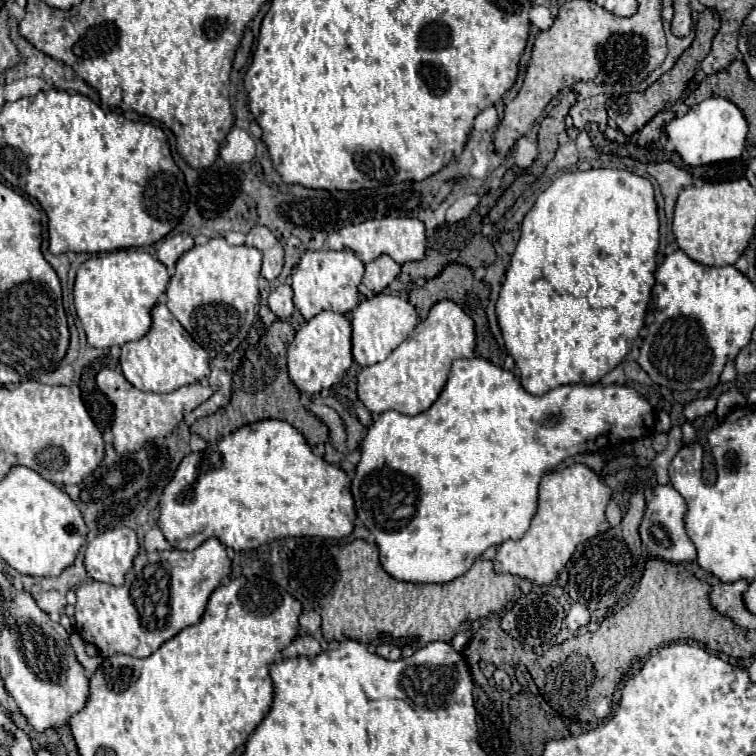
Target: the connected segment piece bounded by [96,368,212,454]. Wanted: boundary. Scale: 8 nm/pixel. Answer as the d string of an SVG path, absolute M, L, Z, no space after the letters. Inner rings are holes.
M104 368L104 370L98 372L96 384L98 384L98 388L114 404L114 424L112 424L112 432L114 432L114 448L116 448L118 454L136 452L148 440L152 440L152 438L164 438L164 436L172 434L172 430L184 418L184 404L186 404L186 400L190 400L190 408L196 408L196 406L200 406L202 402L206 402L212 396L210 386L206 386L202 382L196 382L196 384L190 384L190 386L182 386L182 388L170 392L170 394L142 392L142 390L136 390L124 378L122 372L110 370L110 368Z

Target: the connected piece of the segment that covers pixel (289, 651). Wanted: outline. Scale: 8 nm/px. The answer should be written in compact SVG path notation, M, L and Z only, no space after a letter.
M300 636L296 638L288 648L282 650L284 658L296 658L296 656L318 656L322 652L320 644L312 636Z

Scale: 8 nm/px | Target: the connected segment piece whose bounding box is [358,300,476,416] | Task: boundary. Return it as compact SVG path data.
M452 300L432 306L426 320L384 360L366 366L358 374L358 398L372 414L396 410L408 416L428 410L440 396L454 358L474 356L474 320Z

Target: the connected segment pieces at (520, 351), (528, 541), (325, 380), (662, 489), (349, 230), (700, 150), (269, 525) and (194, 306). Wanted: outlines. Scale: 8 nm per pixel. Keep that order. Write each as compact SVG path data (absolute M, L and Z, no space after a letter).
M628 170L564 172L536 198L532 210L524 216L522 236L496 302L498 324L520 370L524 390L546 394L562 384L596 384L626 358L644 326L652 286L656 284L658 228L652 182Z
M584 464L548 472L540 482L538 512L532 518L530 530L514 544L502 544L498 548L494 570L498 574L516 574L538 586L550 584L564 568L564 560L570 560L578 544L584 544L586 540L610 528L604 514L610 496L612 488Z
M324 310L312 320L308 320L296 332L296 338L288 346L288 372L290 372L290 380L294 382L294 386L300 392L318 394L324 388L338 384L346 376L350 366L354 364L350 336L352 336L352 326L344 318L344 314Z
M658 486L652 494L652 500L646 504L644 520L640 524L640 536L642 544L650 550L650 554L660 556L668 562L694 562L696 560L696 546L686 534L684 528L684 514L688 510L686 500L670 486Z
M382 218L382 220L372 220L372 222L362 222L362 224L352 224L346 226L332 236L328 236L328 248L330 250L342 250L350 248L364 264L376 260L380 254L388 254L396 264L412 262L412 260L422 260L426 252L426 234L424 234L424 222L416 218Z
M712 96L700 102L696 110L688 110L688 114L684 114L682 118L674 118L666 126L666 134L686 164L702 166L702 164L740 158L748 134L748 122L742 110L734 102L720 96Z
M260 420L238 428L204 452L188 454L174 478L164 488L158 526L166 540L178 550L194 550L208 538L218 538L234 550L252 550L260 544L286 536L346 538L354 530L354 502L348 474L316 456L304 436L284 420Z
M212 238L208 244L194 246L178 260L176 272L166 288L166 304L204 350L232 354L248 336L260 298L260 264L260 250L250 246L230 246L224 238Z

